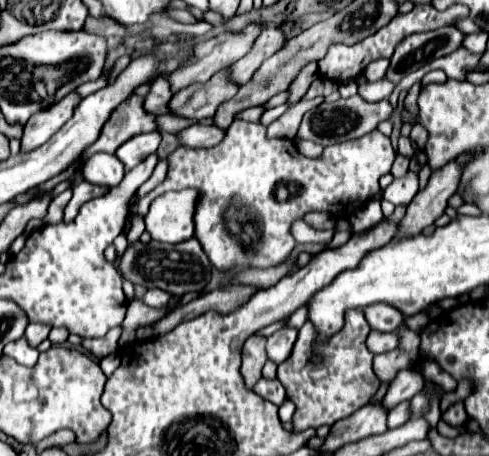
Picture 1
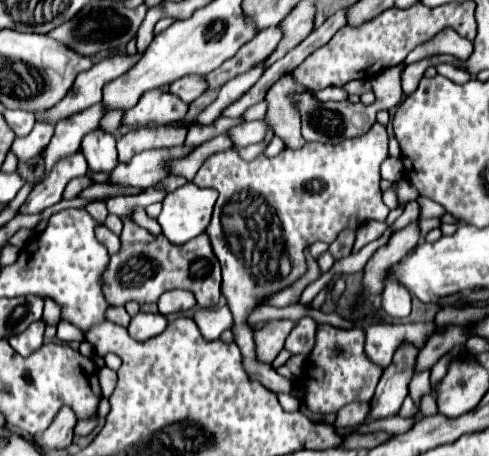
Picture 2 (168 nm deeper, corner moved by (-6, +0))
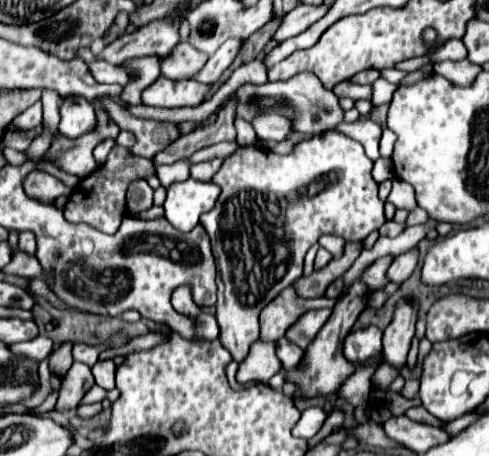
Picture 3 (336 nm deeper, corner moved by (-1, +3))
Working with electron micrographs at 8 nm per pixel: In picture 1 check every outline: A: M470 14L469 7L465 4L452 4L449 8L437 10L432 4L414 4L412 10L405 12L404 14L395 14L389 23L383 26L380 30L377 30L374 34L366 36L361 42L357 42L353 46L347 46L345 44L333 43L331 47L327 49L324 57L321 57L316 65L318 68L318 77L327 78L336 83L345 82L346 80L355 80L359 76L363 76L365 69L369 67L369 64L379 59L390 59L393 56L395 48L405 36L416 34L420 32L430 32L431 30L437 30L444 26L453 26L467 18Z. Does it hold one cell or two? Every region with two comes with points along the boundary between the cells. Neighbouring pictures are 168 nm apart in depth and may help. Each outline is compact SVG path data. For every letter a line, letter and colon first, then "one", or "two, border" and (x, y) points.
A: one

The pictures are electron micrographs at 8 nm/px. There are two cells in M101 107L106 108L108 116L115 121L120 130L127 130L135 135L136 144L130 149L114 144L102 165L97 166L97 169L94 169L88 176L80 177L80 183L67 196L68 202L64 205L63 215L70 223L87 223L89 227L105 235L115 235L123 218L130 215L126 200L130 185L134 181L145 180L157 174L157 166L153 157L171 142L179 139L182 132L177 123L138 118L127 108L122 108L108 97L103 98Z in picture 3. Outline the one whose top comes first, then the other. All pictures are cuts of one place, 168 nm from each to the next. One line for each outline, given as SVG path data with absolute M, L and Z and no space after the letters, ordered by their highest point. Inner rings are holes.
M108 97L103 98L101 107L106 108L108 116L120 130L130 131L135 135L136 144L129 149L131 155L153 159L155 154L181 137L179 124L138 118Z
M114 144L102 165L97 166L88 176L80 177L80 183L67 196L68 202L64 205L63 215L70 223L87 223L89 227L105 235L115 235L123 218L130 215L126 200L130 185L134 181L148 179L154 174L157 174L154 158L131 155L129 149Z

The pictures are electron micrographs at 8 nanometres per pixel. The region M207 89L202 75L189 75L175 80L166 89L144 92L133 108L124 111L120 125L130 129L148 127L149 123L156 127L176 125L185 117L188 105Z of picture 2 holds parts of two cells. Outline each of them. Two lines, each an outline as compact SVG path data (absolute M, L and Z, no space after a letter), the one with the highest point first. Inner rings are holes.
M202 75L183 76L167 86L166 90L179 97L184 104L191 105L196 98L206 92L208 86Z
M154 89L144 92L133 108L124 111L120 125L130 129L148 127L149 123L153 123L156 127L176 125L176 122L182 120L187 112L188 104L184 104L179 97L174 96L166 89Z

